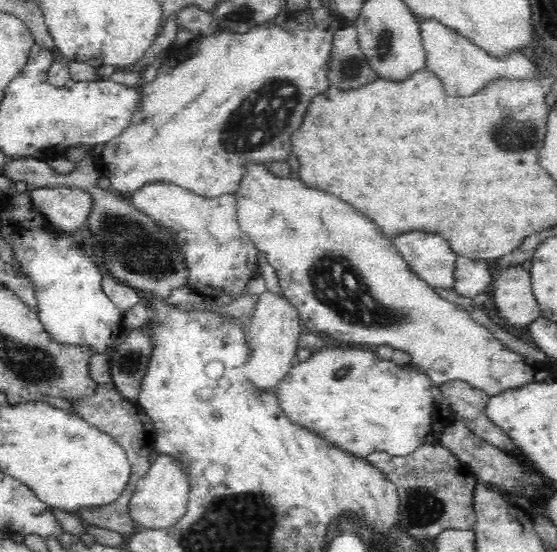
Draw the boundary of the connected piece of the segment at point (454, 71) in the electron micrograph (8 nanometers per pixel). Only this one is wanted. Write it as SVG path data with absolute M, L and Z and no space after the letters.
M433 18L420 20L420 34L426 51L425 69L432 71L440 79L447 95L451 97L475 95L497 78L525 79L541 76L535 63L530 61L524 52L515 50L504 58L489 55L489 52L471 43L471 40L458 34L453 28Z

